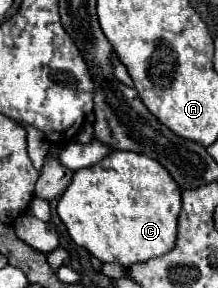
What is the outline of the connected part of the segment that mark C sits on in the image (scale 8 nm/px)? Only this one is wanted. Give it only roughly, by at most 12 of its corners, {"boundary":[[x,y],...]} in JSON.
{"boundary":[[137,152],[77,170],[71,240],[131,266],[175,246],[181,192]]}

